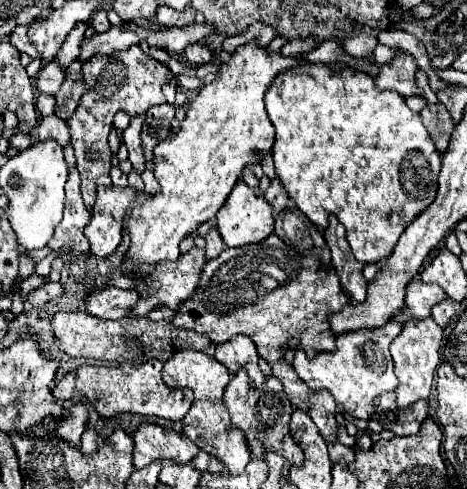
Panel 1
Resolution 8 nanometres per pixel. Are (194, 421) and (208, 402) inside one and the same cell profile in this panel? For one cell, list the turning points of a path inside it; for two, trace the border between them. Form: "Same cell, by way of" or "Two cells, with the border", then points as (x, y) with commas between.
Same cell, by way of (198, 409)

